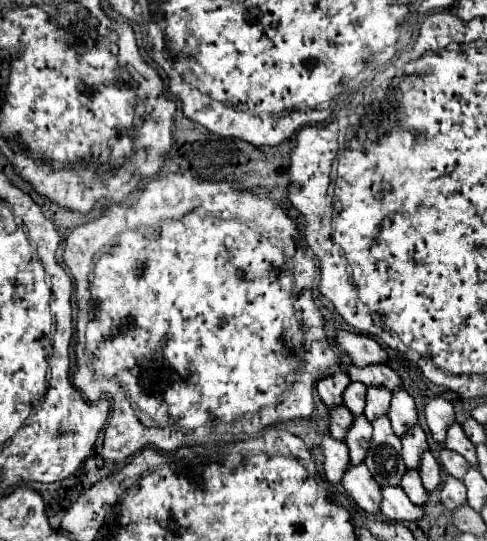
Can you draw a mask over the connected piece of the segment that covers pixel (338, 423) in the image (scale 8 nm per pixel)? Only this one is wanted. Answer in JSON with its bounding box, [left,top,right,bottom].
[329,405,351,441]

